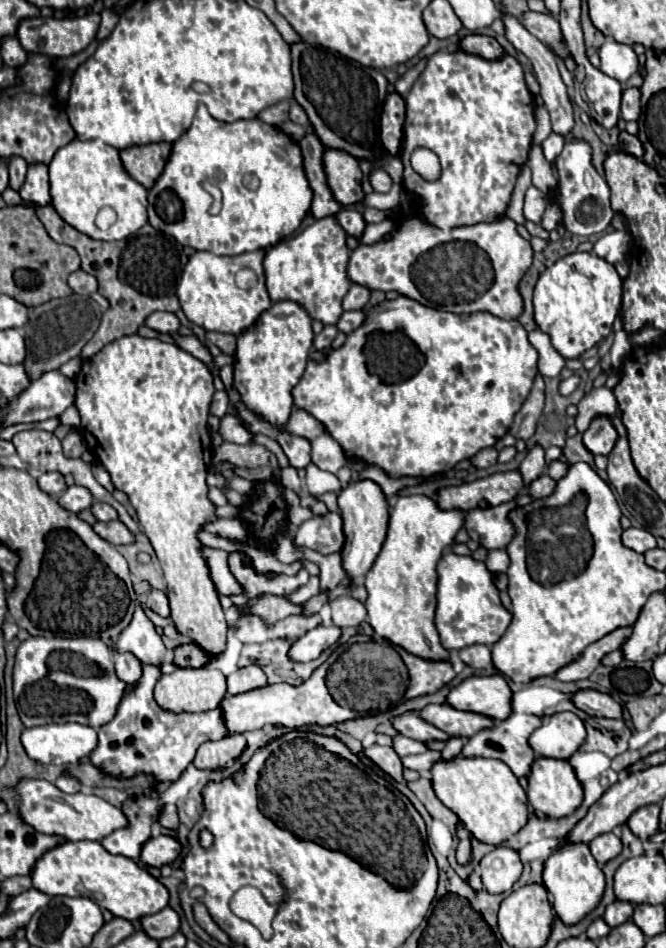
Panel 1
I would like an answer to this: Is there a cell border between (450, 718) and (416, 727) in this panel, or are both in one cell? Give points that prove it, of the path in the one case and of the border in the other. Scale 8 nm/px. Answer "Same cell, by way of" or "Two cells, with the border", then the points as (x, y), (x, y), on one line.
Two cells, with the border (420, 710), (421, 717), (426, 722), (432, 723), (437, 729), (448, 733), (448, 736), (450, 736)

